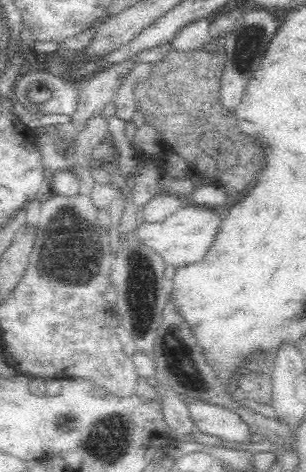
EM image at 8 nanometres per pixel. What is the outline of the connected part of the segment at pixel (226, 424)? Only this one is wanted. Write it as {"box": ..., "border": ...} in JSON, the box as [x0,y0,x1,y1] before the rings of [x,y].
{"box":[188,400,252,444],"border":[[[194,400],[188,403],[192,418],[205,434],[219,436],[228,442],[248,444],[252,442],[252,429],[244,420],[241,410],[221,407]]]}

